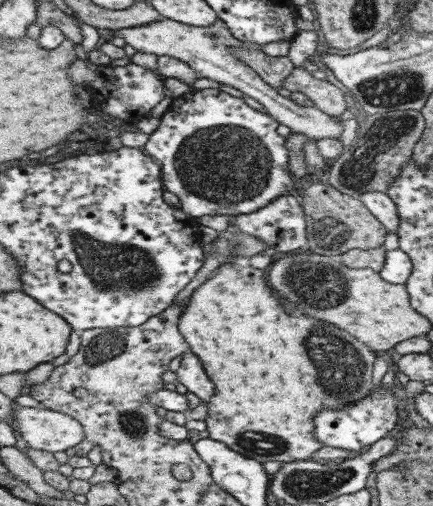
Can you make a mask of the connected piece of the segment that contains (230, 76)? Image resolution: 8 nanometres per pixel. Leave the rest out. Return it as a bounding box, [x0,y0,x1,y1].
[111,18,342,140]

